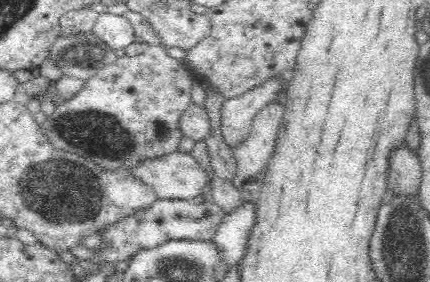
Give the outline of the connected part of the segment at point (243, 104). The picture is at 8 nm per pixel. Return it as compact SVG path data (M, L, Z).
M281 76L270 79L239 97L225 100L222 105L220 134L231 153L250 134L257 111L265 107L271 99L278 97L279 91L285 89L286 85L287 79Z

